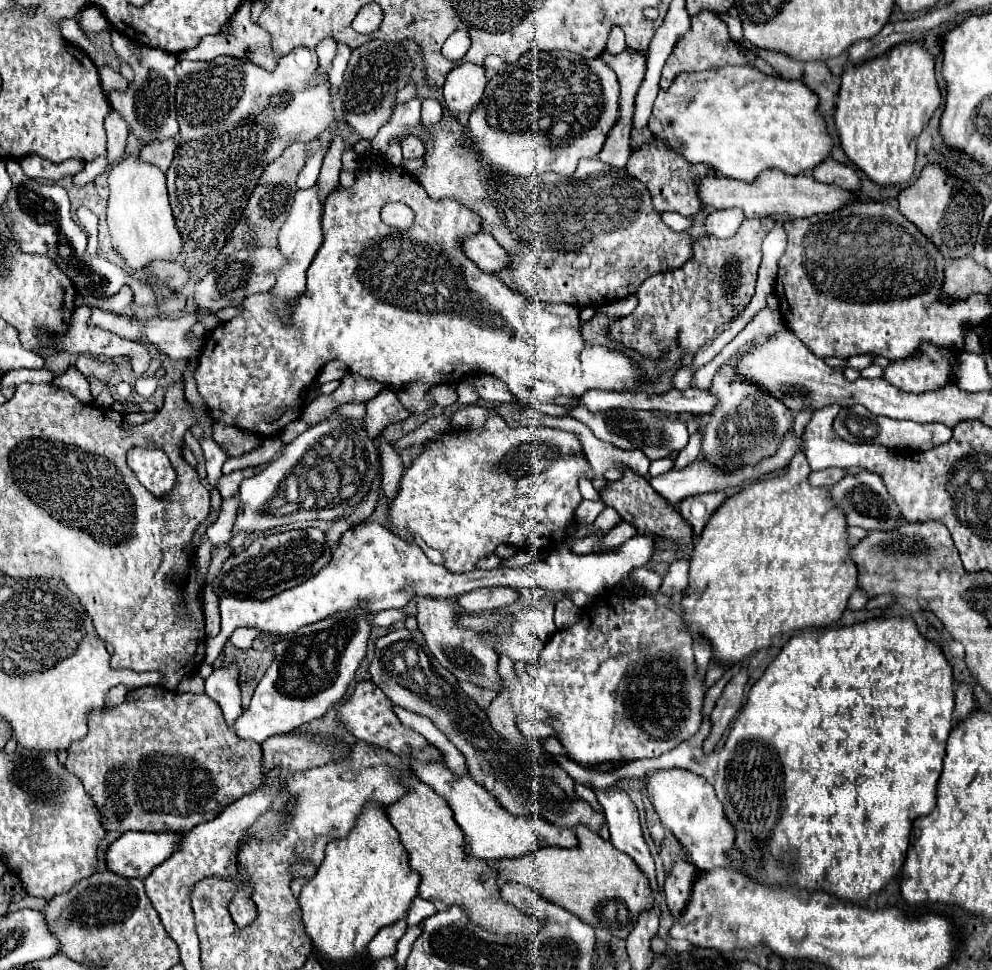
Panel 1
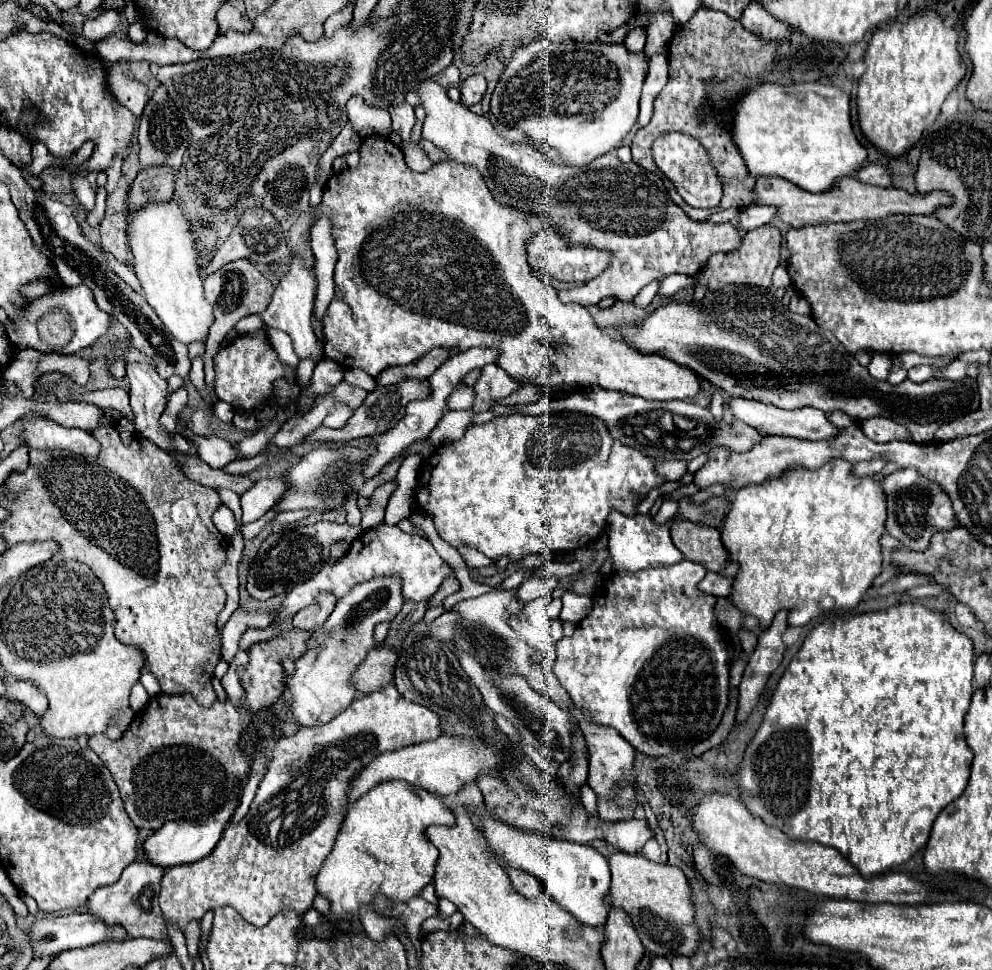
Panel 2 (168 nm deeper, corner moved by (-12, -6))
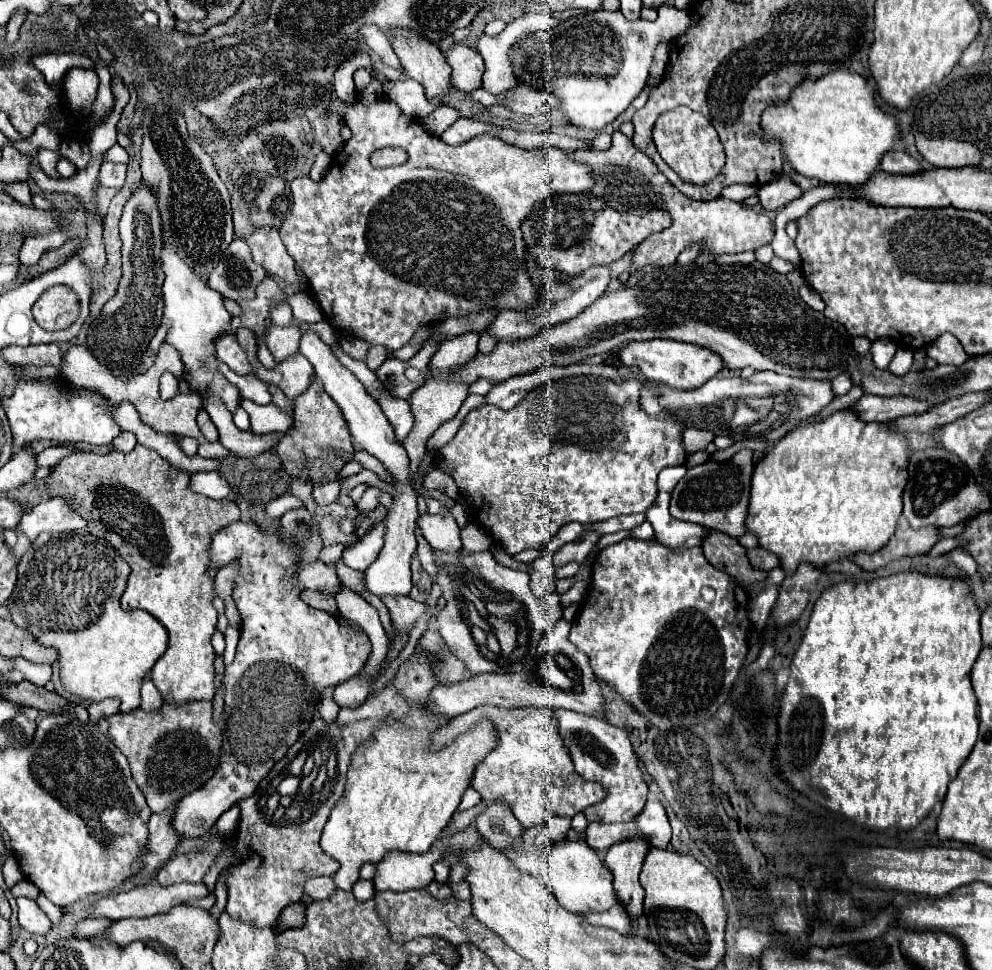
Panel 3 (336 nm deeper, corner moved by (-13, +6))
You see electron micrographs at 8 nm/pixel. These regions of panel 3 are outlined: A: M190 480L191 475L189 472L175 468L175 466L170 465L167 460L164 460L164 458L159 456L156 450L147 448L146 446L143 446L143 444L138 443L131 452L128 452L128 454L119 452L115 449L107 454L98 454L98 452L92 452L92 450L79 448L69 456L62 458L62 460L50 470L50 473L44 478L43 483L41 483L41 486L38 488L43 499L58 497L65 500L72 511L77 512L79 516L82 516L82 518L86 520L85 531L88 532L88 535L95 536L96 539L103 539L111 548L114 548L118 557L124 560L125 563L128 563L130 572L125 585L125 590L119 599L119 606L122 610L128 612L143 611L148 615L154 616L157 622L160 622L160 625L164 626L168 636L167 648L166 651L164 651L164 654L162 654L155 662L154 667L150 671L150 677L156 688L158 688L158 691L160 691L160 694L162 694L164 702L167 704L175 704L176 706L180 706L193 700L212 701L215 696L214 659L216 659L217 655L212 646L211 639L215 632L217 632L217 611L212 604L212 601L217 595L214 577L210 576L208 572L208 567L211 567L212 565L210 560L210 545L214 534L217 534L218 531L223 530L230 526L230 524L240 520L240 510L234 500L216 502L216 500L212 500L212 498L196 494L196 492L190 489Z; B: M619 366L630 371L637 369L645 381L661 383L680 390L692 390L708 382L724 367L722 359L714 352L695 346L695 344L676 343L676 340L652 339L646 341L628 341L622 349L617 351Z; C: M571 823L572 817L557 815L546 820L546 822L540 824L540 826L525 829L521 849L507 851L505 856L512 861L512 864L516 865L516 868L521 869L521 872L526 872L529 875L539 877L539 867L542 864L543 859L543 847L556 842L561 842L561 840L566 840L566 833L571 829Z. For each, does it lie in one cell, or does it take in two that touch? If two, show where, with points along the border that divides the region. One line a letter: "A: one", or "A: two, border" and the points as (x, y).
A: one
B: one
C: one

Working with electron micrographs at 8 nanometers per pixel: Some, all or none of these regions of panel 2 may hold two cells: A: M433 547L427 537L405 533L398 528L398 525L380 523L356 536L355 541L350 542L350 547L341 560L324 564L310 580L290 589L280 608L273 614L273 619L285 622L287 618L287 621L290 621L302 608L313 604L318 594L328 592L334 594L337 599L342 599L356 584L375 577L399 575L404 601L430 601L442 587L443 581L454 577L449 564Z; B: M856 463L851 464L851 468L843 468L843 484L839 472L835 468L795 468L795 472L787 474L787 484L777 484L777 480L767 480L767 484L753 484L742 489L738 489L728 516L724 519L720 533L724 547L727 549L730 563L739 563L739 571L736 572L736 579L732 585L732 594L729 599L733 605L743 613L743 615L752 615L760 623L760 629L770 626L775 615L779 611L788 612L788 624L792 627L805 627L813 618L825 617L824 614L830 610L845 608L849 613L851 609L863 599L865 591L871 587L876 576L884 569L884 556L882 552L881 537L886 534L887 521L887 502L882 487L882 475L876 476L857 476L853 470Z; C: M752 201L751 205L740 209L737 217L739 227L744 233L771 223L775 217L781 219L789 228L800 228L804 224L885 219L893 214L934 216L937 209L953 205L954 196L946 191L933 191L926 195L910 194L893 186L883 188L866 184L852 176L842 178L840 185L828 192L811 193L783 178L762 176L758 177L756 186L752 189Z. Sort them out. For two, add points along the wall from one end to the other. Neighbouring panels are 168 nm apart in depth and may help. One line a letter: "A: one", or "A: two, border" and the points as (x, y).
A: one
B: one
C: two, border (753, 202), (772, 206), (775, 209), (776, 216)

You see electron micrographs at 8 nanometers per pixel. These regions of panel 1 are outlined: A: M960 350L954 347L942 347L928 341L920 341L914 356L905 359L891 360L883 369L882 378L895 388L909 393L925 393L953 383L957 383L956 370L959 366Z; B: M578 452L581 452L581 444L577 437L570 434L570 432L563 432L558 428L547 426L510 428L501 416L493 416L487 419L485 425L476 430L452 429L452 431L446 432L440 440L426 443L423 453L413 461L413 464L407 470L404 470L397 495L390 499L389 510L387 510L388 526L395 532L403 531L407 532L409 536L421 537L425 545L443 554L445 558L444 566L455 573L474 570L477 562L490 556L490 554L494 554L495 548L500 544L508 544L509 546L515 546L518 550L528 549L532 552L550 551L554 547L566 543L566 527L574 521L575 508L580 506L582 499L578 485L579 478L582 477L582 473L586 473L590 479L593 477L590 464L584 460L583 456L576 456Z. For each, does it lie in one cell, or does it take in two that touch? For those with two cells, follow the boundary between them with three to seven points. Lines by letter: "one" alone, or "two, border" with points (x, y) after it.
A: one
B: one

